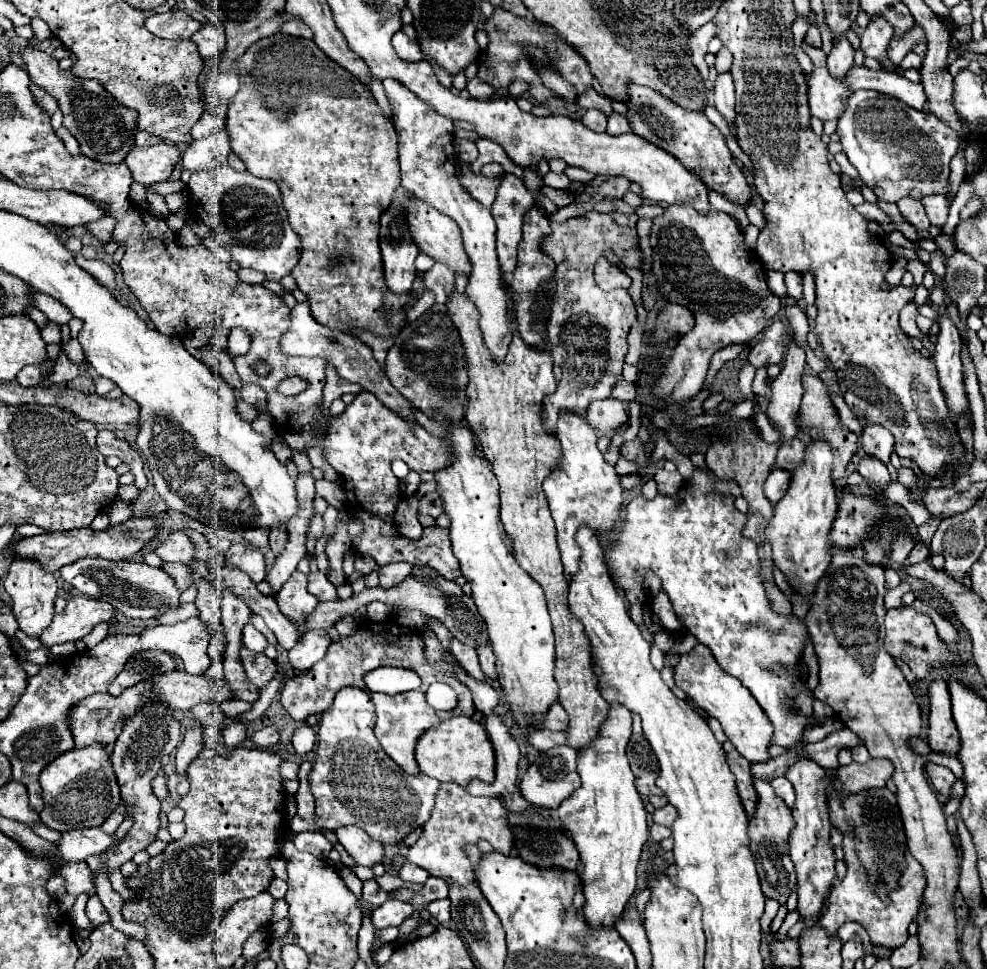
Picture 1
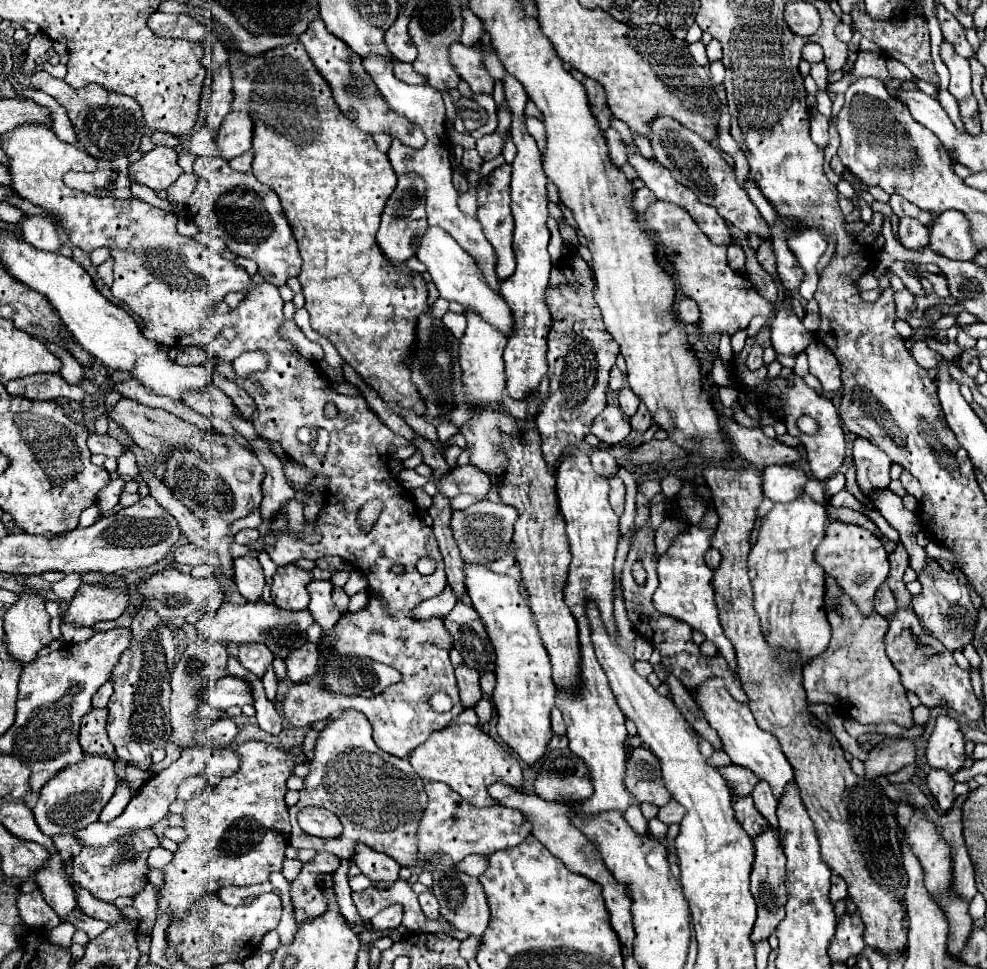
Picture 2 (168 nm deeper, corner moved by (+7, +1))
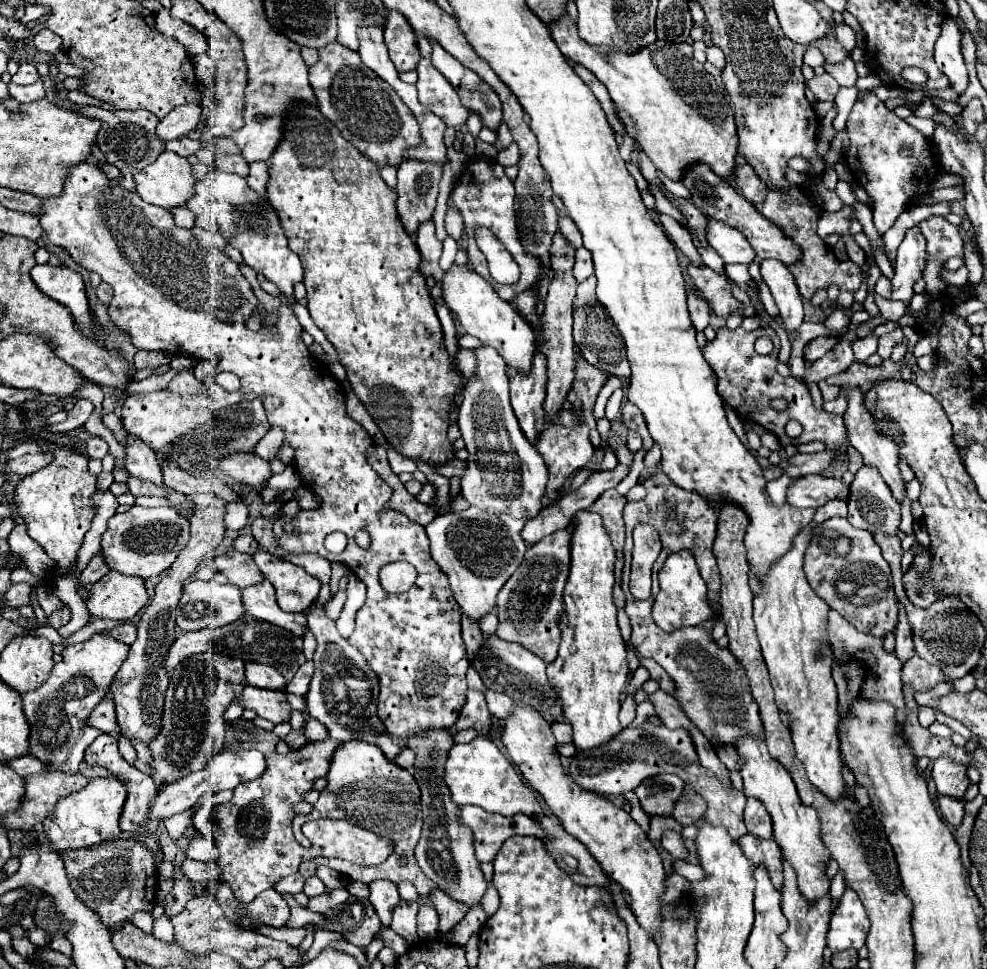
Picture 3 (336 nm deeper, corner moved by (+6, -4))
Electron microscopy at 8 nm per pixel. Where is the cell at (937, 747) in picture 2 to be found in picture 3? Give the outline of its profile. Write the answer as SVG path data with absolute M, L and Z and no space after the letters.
M937 759L933 763L933 781L937 785L939 795L947 795L953 799L963 799L967 787L969 787L969 777L967 769L963 765L957 765L949 759Z

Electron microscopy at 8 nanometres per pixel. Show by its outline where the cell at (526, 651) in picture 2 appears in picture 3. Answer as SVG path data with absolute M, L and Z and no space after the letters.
M515 705L503 727L503 743L521 775L545 799L553 815L563 823L565 831L577 837L589 849L589 853L597 857L597 863L603 867L603 871L629 891L631 909L635 911L639 925L649 933L649 937L657 933L661 923L659 907L665 889L665 871L657 849L649 843L643 829L621 807L597 793L581 789L565 773L555 749L551 725L531 705Z

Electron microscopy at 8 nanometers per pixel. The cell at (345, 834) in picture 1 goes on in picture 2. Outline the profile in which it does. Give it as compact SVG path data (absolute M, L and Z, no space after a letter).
M356 844L356 852L352 854L352 862L360 868L360 872L364 876L368 876L372 882L386 882L386 886L390 888L390 884L398 878L400 872L400 864L396 860L392 860L390 856L384 856L372 848L366 848L364 844Z

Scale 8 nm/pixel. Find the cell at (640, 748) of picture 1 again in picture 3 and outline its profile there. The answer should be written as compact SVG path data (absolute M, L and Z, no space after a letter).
M657 775L645 779L637 789L639 803L647 815L669 817L673 813L675 801L683 795L685 783L677 775Z

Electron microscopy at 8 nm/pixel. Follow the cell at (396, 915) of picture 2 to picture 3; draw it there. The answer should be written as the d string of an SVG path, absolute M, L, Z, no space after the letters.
M399 901L399 905L393 911L393 921L391 921L391 929L395 933L399 933L401 937L407 939L409 945L417 943L417 903L409 903L409 901Z

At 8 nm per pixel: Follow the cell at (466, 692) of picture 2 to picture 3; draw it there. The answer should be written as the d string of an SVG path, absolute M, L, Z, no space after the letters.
M467 691L467 703L461 709L455 729L457 731L475 729L479 735L485 735L485 733L489 733L491 725L493 725L493 721L491 721L491 713L487 711L485 695L481 691Z

